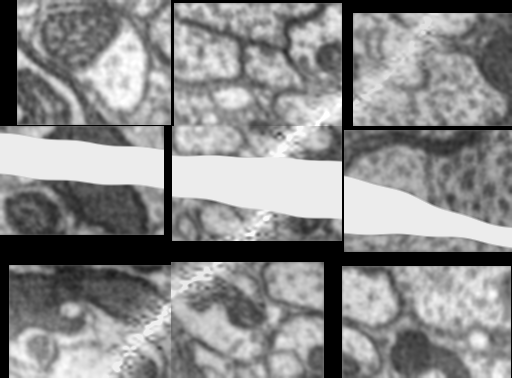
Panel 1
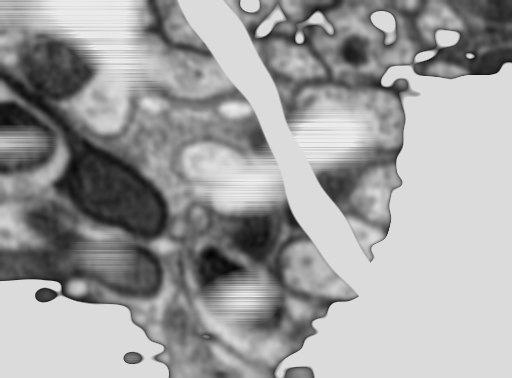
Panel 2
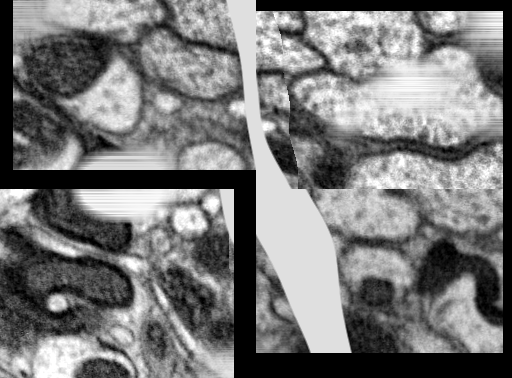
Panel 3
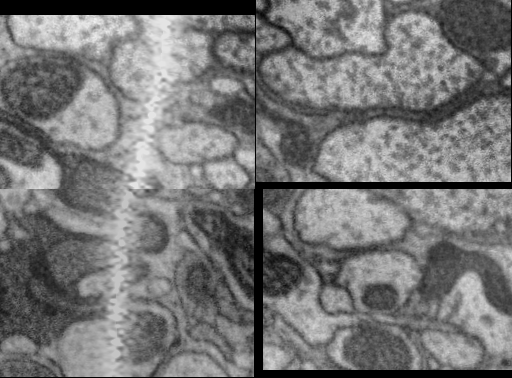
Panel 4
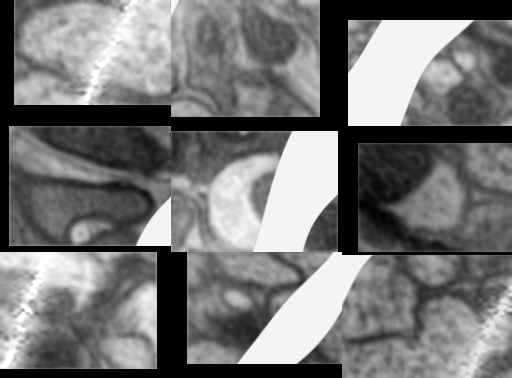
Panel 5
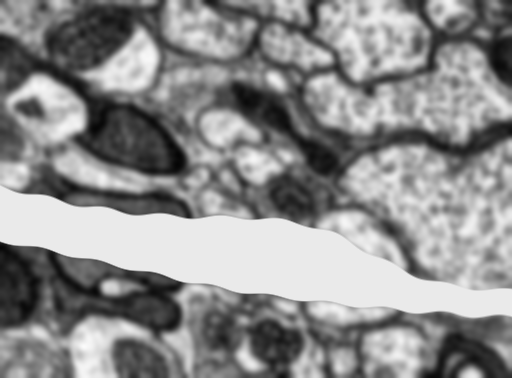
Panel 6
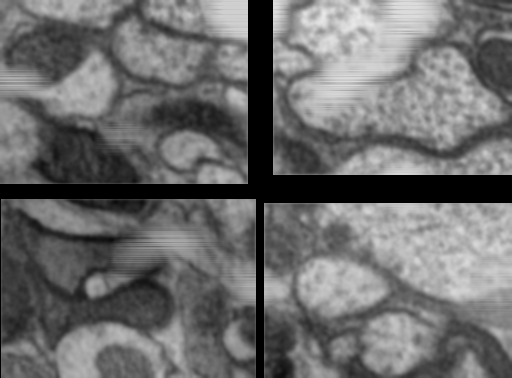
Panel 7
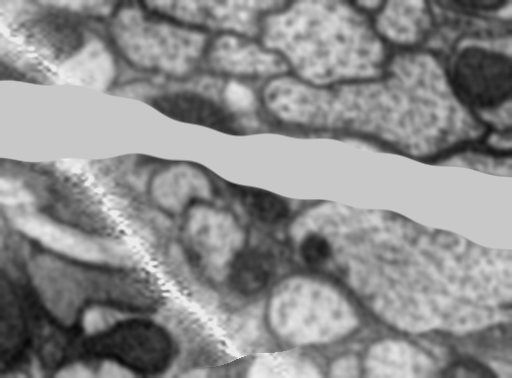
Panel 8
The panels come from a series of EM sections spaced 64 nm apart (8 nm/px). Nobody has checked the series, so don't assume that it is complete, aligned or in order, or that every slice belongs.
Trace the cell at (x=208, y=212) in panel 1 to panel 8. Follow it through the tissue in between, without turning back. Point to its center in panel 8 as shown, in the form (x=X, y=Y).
(x=214, y=244)

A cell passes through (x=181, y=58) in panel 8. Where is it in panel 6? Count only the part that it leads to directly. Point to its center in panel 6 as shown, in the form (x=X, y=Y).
(x=192, y=24)

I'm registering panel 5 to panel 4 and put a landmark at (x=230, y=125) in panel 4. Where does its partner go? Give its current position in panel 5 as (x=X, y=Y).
(x=245, y=341)

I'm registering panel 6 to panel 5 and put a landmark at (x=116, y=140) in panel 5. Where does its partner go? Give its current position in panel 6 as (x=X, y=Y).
(x=155, y=149)

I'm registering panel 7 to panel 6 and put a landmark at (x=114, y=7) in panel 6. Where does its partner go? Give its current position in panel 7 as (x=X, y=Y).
(x=73, y=24)

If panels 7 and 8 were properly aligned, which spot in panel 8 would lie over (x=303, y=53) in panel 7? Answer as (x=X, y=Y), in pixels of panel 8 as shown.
(x=281, y=57)

